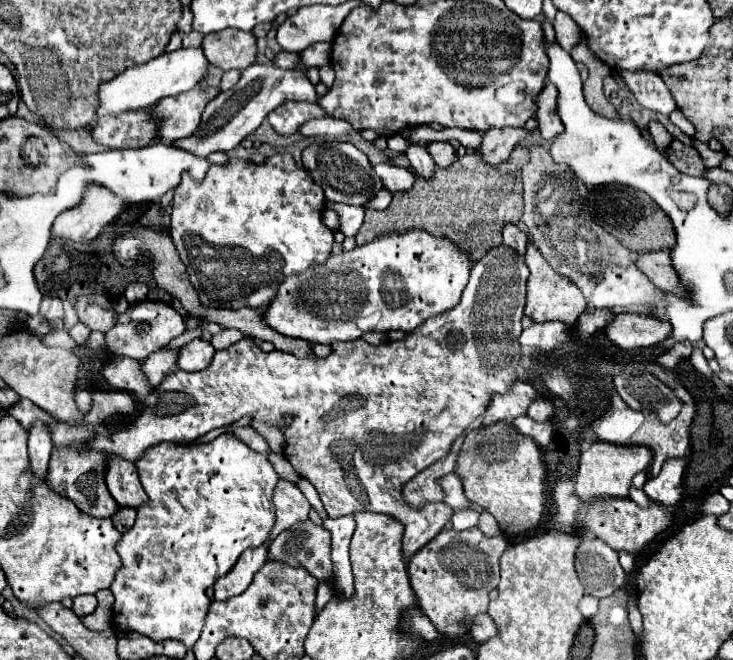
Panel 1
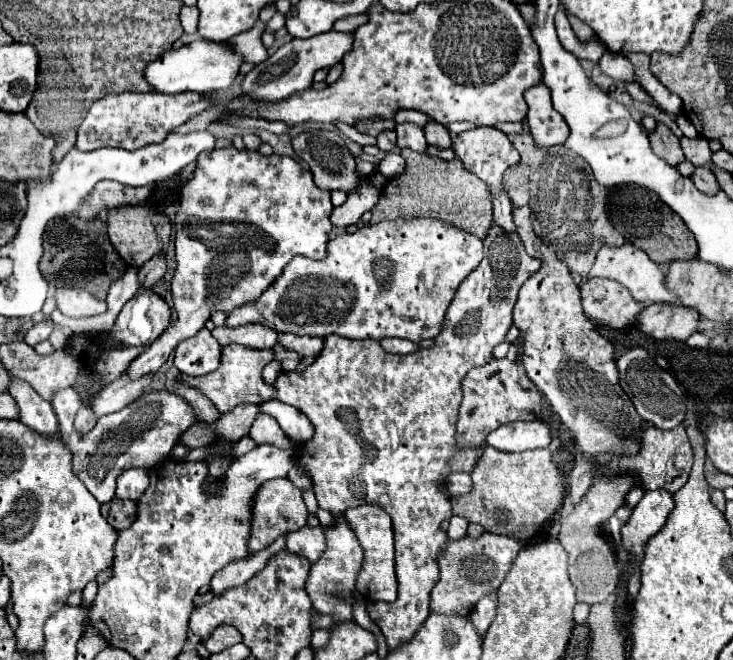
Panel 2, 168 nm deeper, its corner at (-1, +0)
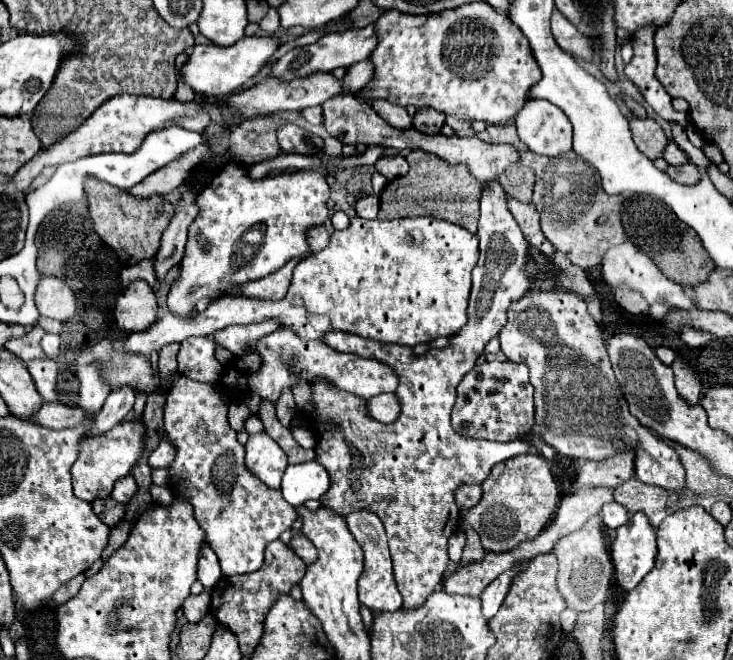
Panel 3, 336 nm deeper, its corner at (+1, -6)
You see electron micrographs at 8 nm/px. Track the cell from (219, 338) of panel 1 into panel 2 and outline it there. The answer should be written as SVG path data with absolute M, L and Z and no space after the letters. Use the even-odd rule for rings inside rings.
M246 324L246 326L218 326L212 330L212 336L218 340L220 346L228 344L240 344L246 348L272 348L278 340L278 332L274 328L268 328L264 324Z

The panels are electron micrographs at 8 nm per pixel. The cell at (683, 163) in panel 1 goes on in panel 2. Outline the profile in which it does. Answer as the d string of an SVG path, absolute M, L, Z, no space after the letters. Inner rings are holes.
M658 122L658 124L656 124L656 130L652 130L652 132L648 134L648 138L650 138L652 150L654 150L662 160L666 160L668 164L676 166L678 162L684 160L682 148L680 148L680 144L678 144L678 138L670 132L668 126L664 126L664 124Z

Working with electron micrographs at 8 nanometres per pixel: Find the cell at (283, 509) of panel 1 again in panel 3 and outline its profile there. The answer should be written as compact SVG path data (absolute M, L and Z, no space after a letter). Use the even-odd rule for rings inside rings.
M178 374L176 380L170 384L164 406L164 432L178 450L176 460L168 468L172 476L168 488L178 496L190 500L190 504L194 506L194 518L206 532L206 542L216 552L222 566L222 574L236 576L258 570L264 562L266 546L274 542L284 530L290 530L298 514L292 506L288 506L288 502L284 502L280 490L272 490L260 484L260 480L246 470L244 446L236 440L236 432L228 424L228 400L222 384L196 382Z

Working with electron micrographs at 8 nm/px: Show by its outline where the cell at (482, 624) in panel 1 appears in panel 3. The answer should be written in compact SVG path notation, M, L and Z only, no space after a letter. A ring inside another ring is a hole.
M520 566L512 568L512 570L506 570L504 574L500 574L482 594L480 594L480 600L482 600L482 614L486 620L490 620L502 606L506 594L508 594L508 588L512 584L512 578L518 574Z

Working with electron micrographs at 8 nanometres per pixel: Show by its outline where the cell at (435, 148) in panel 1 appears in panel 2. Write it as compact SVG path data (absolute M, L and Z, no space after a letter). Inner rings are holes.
M428 122L424 126L424 134L426 134L428 144L434 144L438 148L450 148L450 136L448 136L446 126L442 126L438 122Z

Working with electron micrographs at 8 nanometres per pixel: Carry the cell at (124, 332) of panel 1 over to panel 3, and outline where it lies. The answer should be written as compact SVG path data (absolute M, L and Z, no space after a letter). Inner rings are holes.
M138 280L118 294L114 306L114 318L126 332L146 332L156 322L156 298L146 282Z

